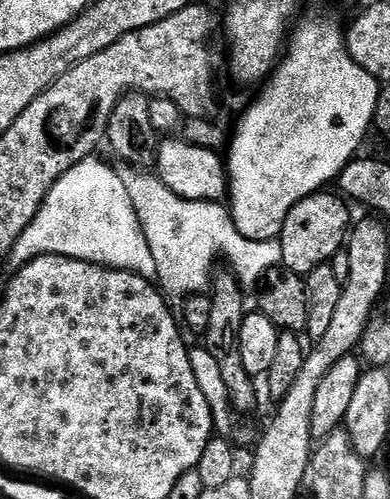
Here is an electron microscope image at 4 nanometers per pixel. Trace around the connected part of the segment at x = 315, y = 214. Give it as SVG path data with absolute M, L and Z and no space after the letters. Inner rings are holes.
M333 191L313 193L295 207L291 207L279 238L281 265L284 268L308 275L311 271L315 271L315 267L330 264L333 256L342 252L351 230L348 209L350 206L344 196L329 192Z

